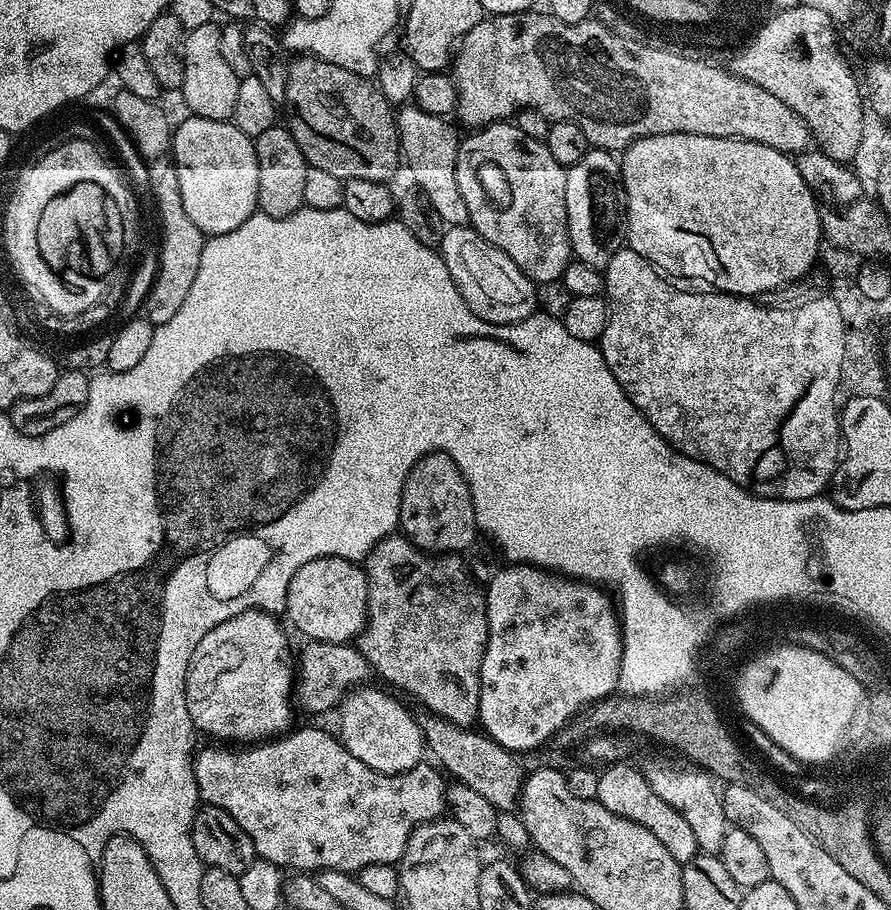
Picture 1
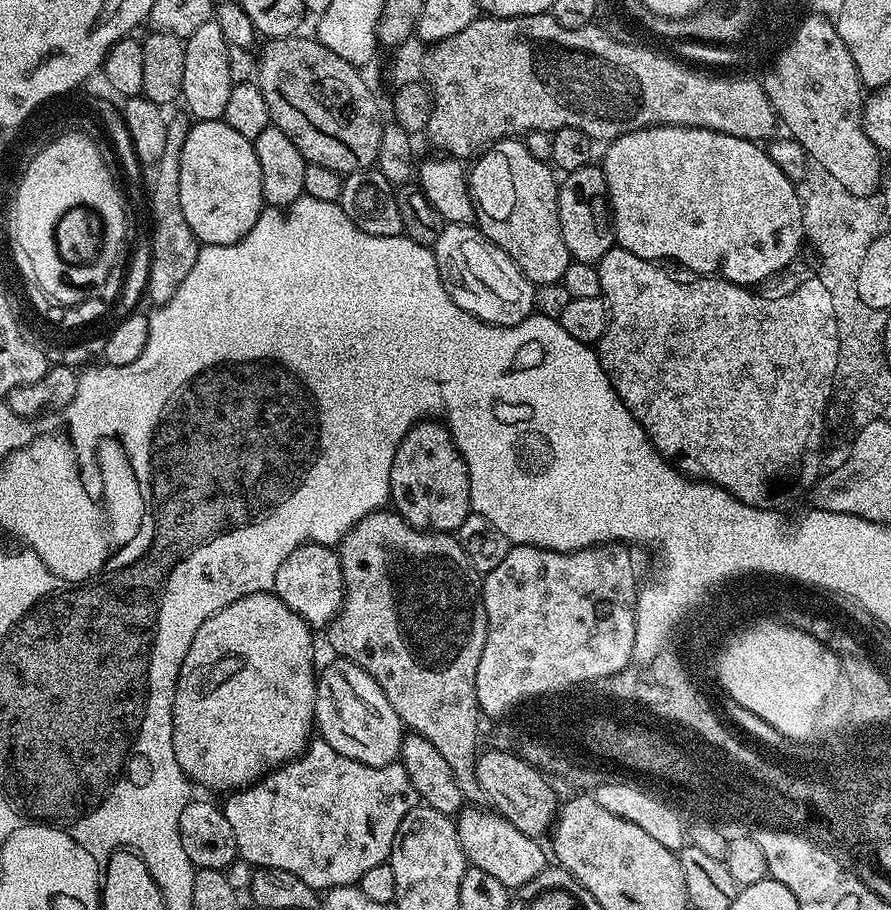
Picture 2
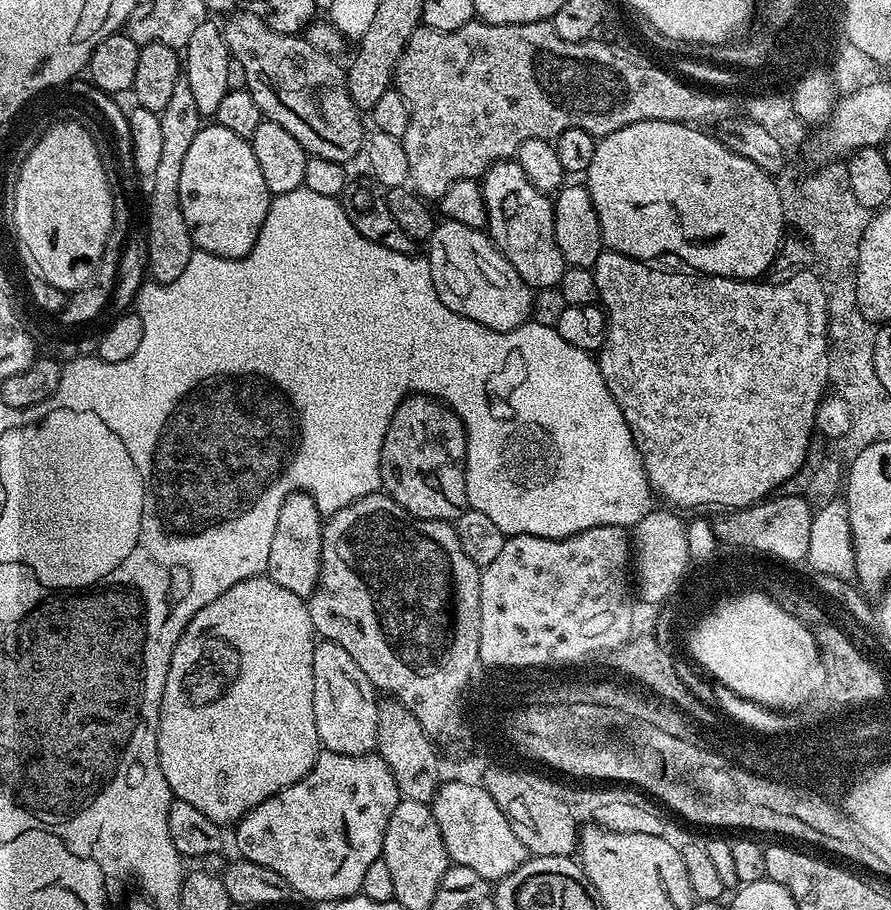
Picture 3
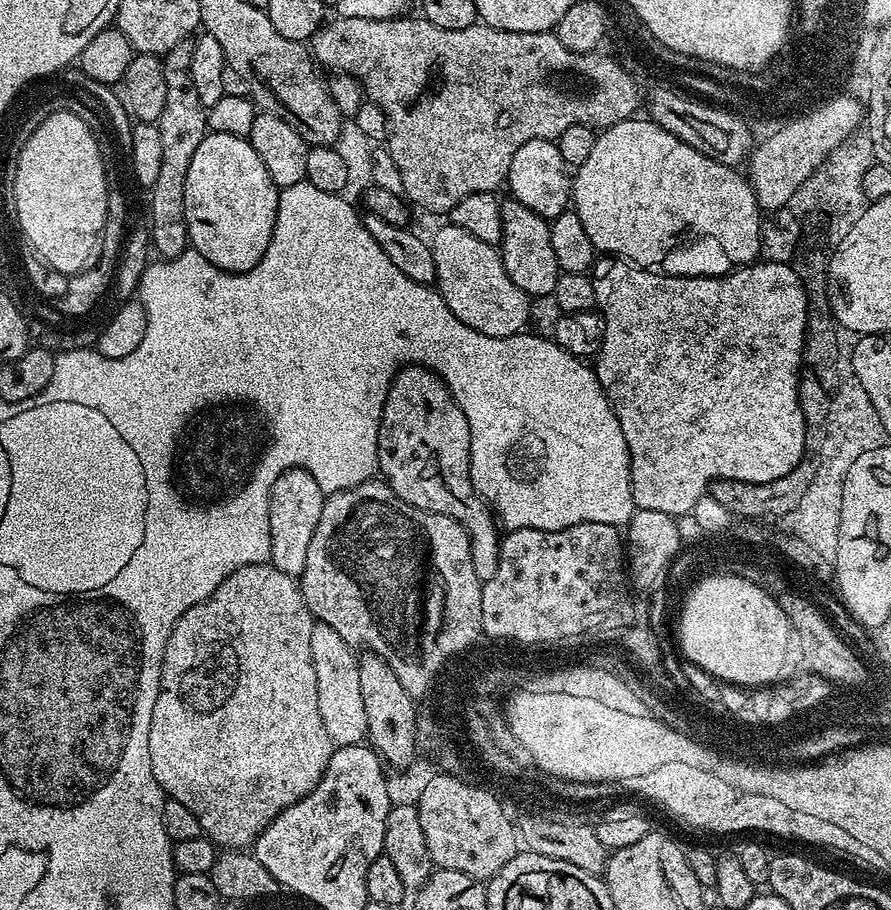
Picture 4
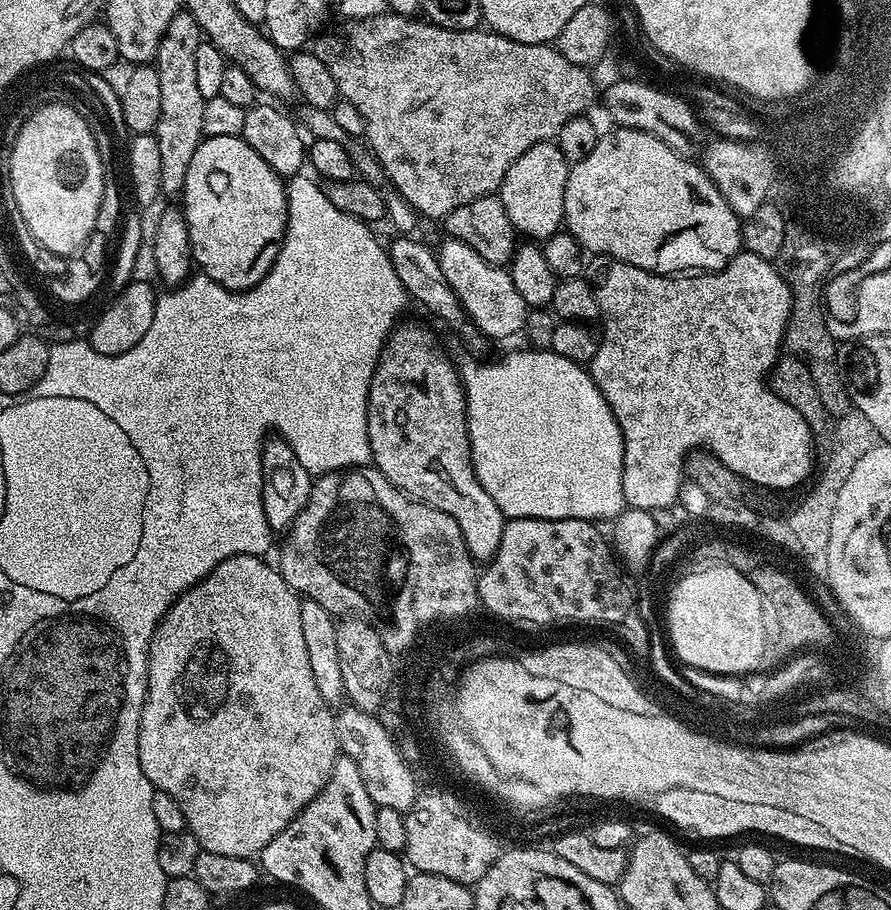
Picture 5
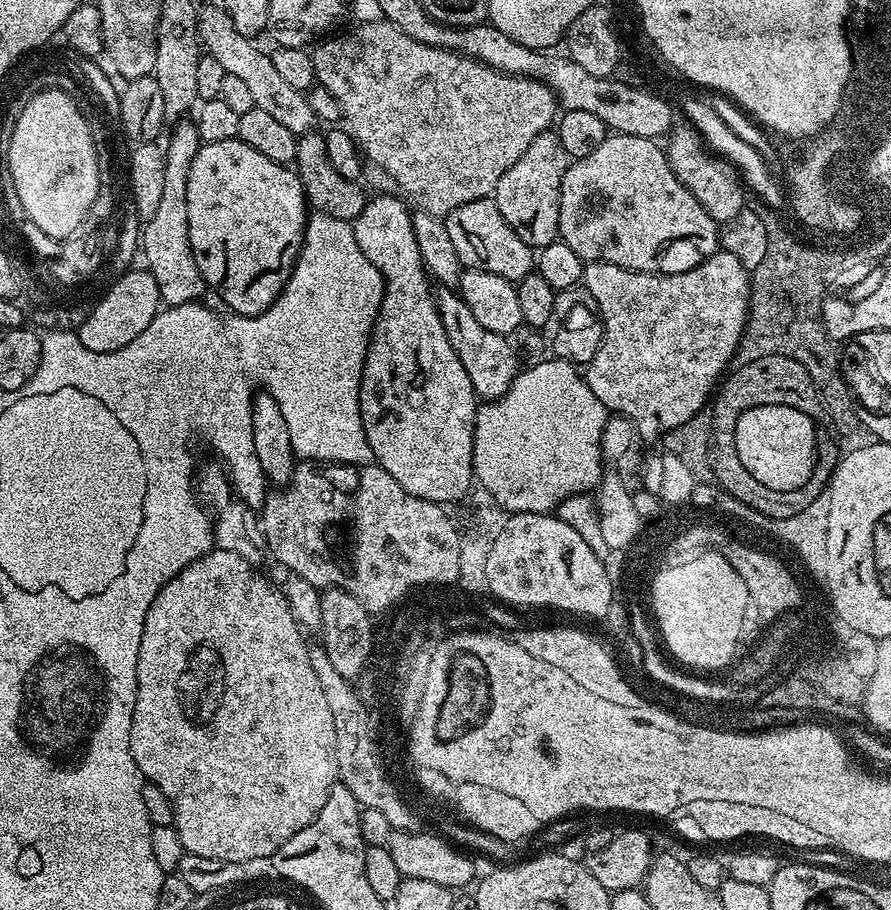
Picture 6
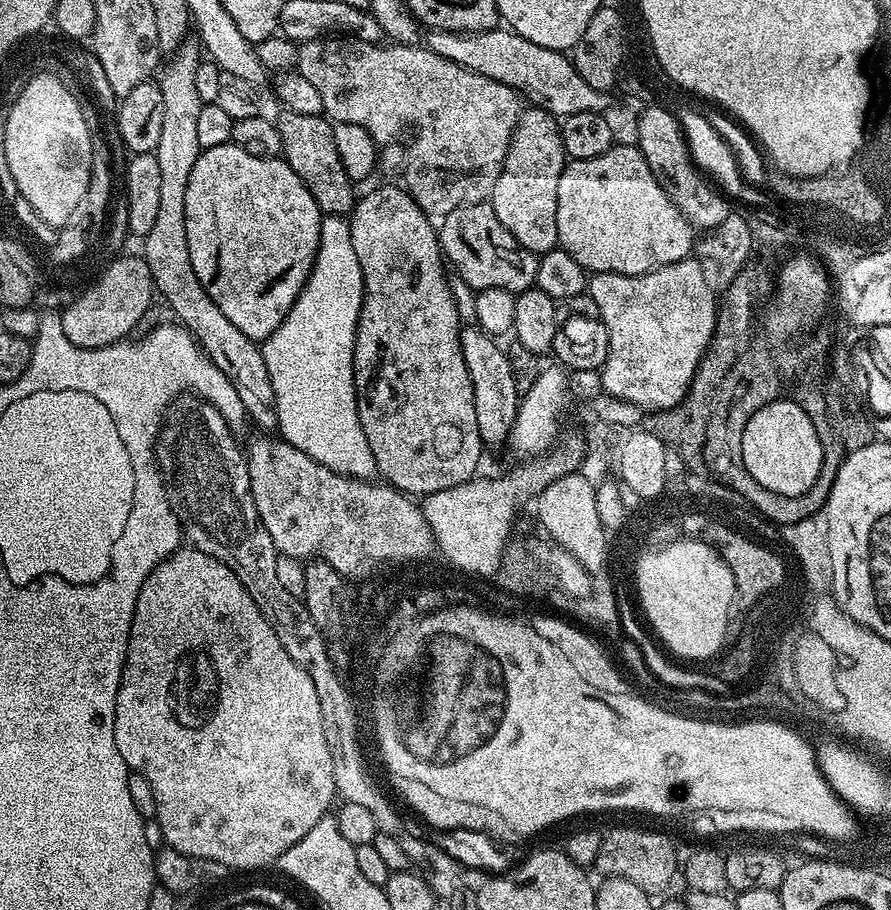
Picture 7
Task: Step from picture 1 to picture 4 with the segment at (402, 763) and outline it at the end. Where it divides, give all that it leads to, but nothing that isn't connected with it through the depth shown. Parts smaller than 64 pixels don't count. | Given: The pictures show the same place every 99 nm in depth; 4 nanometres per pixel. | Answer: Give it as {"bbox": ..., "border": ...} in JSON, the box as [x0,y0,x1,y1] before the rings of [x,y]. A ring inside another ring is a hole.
{"bbox":[310,622,368,745],"border":[[[319,622],[313,623],[310,630],[310,658],[314,662],[314,682],[318,690],[318,714],[322,714],[322,726],[326,726],[326,734],[330,734],[333,745],[359,744],[368,735],[366,726],[366,710],[362,707],[362,689],[358,683],[357,653],[352,645],[346,643],[330,626]]]}

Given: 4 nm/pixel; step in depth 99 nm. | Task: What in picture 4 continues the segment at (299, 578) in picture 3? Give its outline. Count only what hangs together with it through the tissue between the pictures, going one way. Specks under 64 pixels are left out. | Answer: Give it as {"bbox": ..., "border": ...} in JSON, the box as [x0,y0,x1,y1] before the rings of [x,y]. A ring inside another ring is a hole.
{"bbox":[268,468,326,578],"border":[[[287,468],[274,482],[268,495],[270,514],[270,554],[271,565],[288,576],[296,578],[306,564],[306,549],[314,536],[314,526],[322,516],[322,506],[326,494],[322,486],[304,468]]]}

